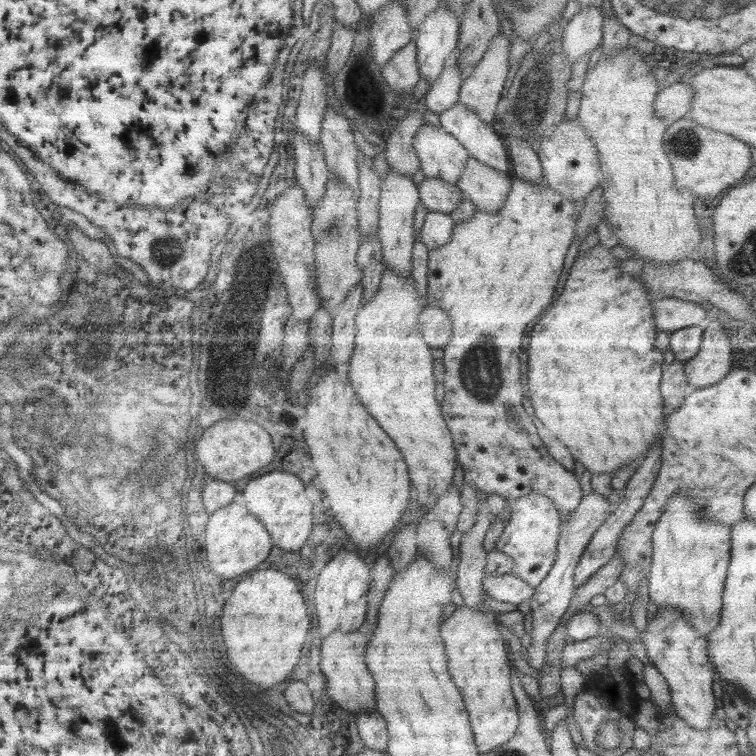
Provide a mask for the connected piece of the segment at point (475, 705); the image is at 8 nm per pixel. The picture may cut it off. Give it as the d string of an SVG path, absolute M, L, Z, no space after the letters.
M465 605L455 606L440 624L439 634L445 644L447 670L461 695L479 755L493 751L514 734L518 722L517 707L510 688L508 645L501 639L498 620L493 611Z

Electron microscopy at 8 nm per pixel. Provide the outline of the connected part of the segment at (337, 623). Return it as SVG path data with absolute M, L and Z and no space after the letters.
M337 552L322 566L317 573L317 584L313 592L313 604L311 604L319 638L327 637L331 631L346 633L358 630L366 615L369 572L369 566L353 552Z

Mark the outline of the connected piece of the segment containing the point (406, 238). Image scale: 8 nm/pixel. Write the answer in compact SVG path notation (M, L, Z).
M387 170L383 179L380 179L379 222L376 235L381 247L382 263L384 267L403 277L409 277L411 272L411 251L414 241L412 222L418 200L418 192L411 177Z

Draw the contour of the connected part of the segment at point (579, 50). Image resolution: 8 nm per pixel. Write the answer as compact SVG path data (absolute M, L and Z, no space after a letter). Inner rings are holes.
M580 5L579 12L565 21L560 43L570 65L601 44L602 22L601 8L595 5Z

